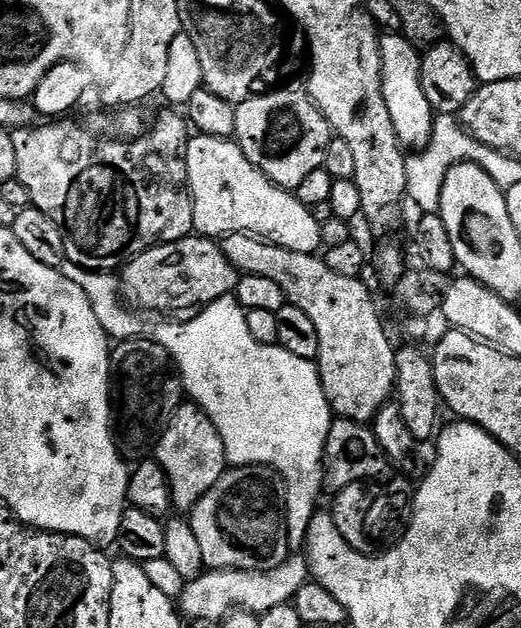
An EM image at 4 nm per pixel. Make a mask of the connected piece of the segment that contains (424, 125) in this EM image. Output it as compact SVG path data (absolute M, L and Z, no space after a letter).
M398 32L381 35L379 44L381 46L381 86L393 128L396 130L398 141L405 149L419 152L426 148L431 140L431 130L436 115L420 82L421 55L410 40Z

